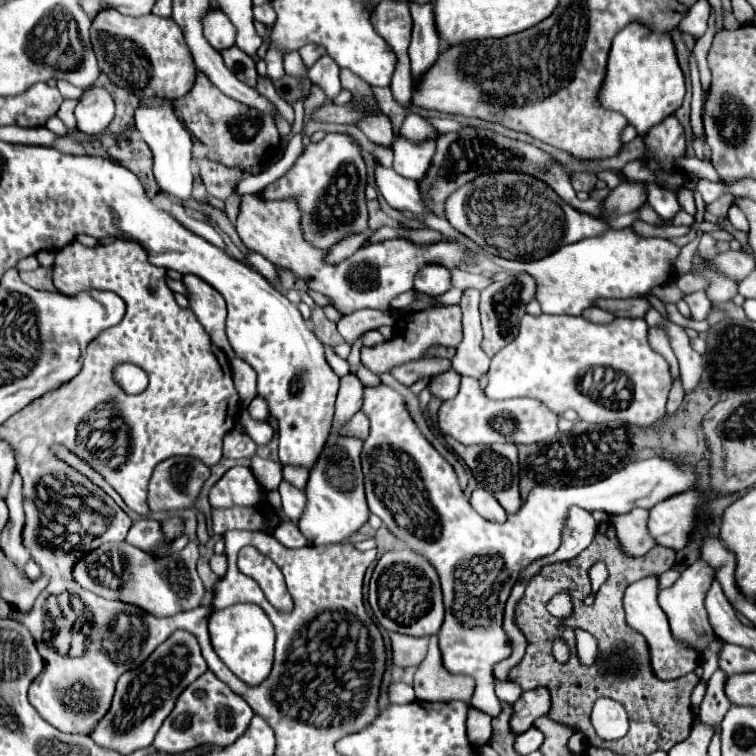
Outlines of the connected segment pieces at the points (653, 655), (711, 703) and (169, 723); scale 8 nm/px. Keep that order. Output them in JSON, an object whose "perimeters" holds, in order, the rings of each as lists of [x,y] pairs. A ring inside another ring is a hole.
{"perimeters":[[[[648,576],[648,578],[642,578],[634,584],[630,584],[624,594],[626,624],[646,638],[646,644],[650,650],[650,664],[652,664],[654,674],[660,680],[674,680],[674,678],[680,678],[680,676],[692,672],[700,664],[700,654],[696,650],[676,642],[668,634],[668,620],[666,620],[666,614],[662,612],[662,608],[658,606],[656,596],[658,596],[658,580],[654,576]]],[[[716,670],[712,678],[708,680],[708,690],[704,694],[704,700],[700,704],[700,722],[716,730],[716,726],[722,722],[724,714],[732,706],[724,694],[724,674],[722,670]]],[[[206,672],[196,682],[192,682],[192,686],[188,686],[188,690],[184,690],[178,696],[172,714],[168,714],[168,718],[164,720],[162,728],[158,730],[158,734],[154,738],[154,748],[170,754],[170,752],[190,750],[202,742],[210,742],[216,746],[232,744],[248,728],[252,716],[254,716],[252,708],[238,694],[234,694],[212,672]]]]}

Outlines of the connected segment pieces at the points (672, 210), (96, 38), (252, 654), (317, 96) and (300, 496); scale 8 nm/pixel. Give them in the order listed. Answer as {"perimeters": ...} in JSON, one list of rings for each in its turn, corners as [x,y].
{"perimeters":[[[[644,182],[644,184],[646,184],[646,192],[648,192],[648,204],[658,212],[658,216],[672,218],[680,210],[674,192],[664,190],[654,182]]],[[[100,10],[92,18],[90,42],[100,70],[120,88],[126,88],[138,98],[166,98],[184,96],[196,76],[192,54],[184,42],[180,26],[172,18],[124,16],[118,10]]],[[[238,604],[226,610],[214,612],[210,616],[208,630],[210,630],[210,638],[216,654],[240,680],[254,686],[268,676],[268,670],[272,668],[272,658],[274,658],[274,628],[268,616],[262,612],[262,608],[252,604]]],[[[311,85],[311,93],[304,103],[304,125],[310,121],[310,114],[326,101],[325,93],[316,85]]],[[[288,482],[280,484],[280,496],[282,496],[282,508],[276,510],[276,524],[280,524],[282,520],[292,520],[296,522],[306,506],[306,496],[302,490],[294,488]]]]}

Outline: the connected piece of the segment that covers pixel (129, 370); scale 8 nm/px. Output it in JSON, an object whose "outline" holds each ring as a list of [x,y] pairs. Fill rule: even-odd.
{"outline":[[[120,364],[114,370],[114,380],[128,392],[128,394],[138,394],[142,390],[146,390],[148,386],[148,376],[142,368],[134,366],[134,364]]]}

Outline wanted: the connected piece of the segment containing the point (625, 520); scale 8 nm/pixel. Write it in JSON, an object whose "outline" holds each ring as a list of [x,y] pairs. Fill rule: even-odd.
{"outline":[[[636,508],[628,514],[612,516],[616,538],[626,556],[638,558],[656,546],[654,538],[646,532],[646,520],[648,520],[648,510],[642,508]]]}

